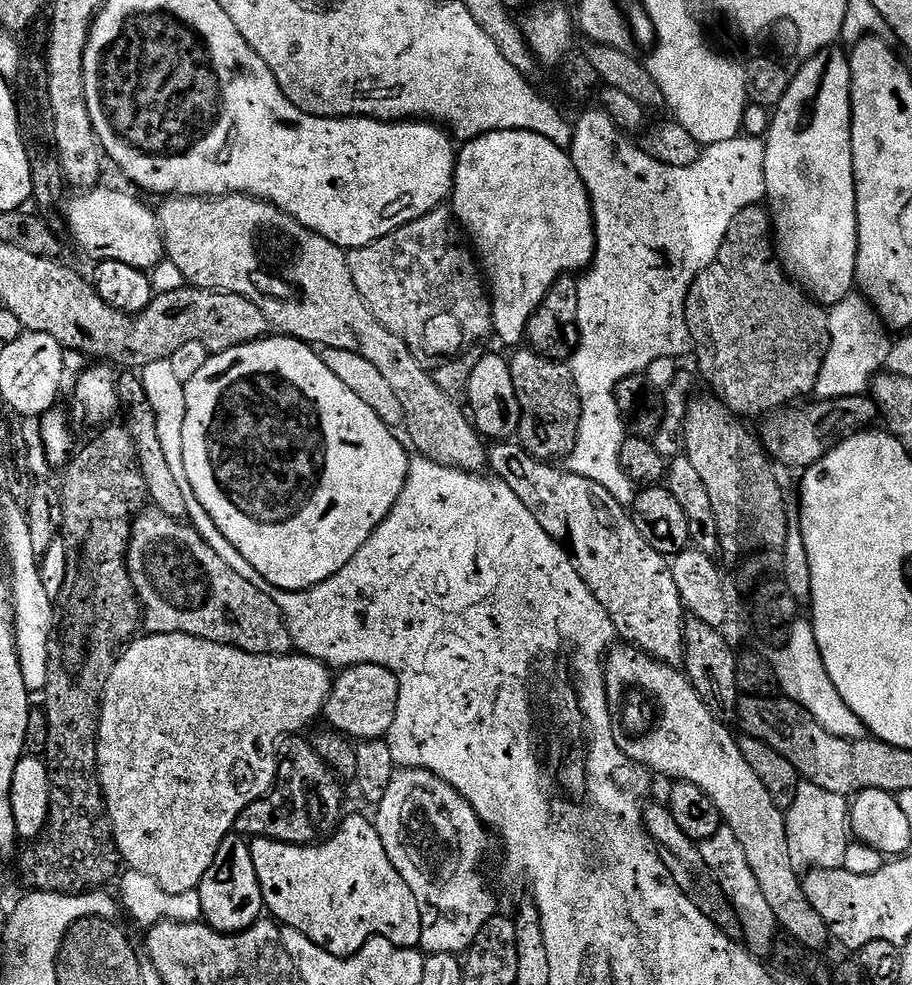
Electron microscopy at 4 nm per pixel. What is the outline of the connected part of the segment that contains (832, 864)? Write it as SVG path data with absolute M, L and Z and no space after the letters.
M807 782L800 783L794 806L786 810L786 834L790 842L790 862L798 870L843 868L850 843L849 797L830 794Z

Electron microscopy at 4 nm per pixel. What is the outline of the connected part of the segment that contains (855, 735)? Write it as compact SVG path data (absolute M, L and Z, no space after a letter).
M808 618L797 619L790 638L779 649L777 656L771 657L772 669L776 671L776 682L779 691L787 699L802 706L830 734L847 740L863 740L866 736L864 723L842 702L842 694L830 682L830 674L826 674L826 666L822 662L822 654L818 650L818 642L814 638L812 621Z

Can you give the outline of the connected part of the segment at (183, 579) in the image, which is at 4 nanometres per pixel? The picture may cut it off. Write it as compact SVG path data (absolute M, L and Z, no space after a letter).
M144 510L132 521L132 537L128 543L128 573L136 591L145 633L186 634L210 642L234 646L259 656L286 656L293 651L290 630L282 610L262 590L250 586L246 578L234 574L207 542L187 523L155 510Z

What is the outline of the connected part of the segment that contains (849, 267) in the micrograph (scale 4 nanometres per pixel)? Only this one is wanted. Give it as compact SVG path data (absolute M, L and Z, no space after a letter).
M840 46L824 48L809 57L789 79L782 102L772 112L772 125L768 127L764 146L766 204L772 215L778 259L784 271L817 304L831 306L849 296L856 283L858 230L852 157L852 71L849 53Z

